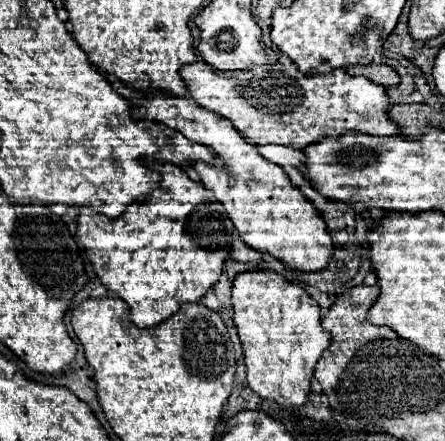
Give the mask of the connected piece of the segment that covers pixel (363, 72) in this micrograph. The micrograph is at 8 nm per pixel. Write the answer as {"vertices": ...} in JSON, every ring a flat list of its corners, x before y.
{"vertices":[[369,64,369,66,347,66,347,72,353,76,365,76,385,88,399,84,399,74,387,64]]}

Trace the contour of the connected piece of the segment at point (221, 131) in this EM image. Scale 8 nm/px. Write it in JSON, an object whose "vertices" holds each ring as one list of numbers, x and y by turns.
{"vertices":[[147,92,145,102,133,106,133,118,163,122,197,144,207,144,213,148,213,152,225,162,225,168,213,168,205,162,193,162,193,168,197,170,205,188,211,190,225,206,235,230,253,250,269,252,277,260,303,272,323,270,331,262,333,244,319,212,303,196,303,192,291,184,281,166,265,160,257,152,257,146,249,144,227,118,197,106,191,98,169,96,163,92]]}

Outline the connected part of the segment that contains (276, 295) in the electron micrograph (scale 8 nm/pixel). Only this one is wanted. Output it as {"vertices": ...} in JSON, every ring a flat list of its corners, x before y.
{"vertices":[[273,270,239,272,233,280,231,300,233,300,233,322,243,346,247,382,251,390,257,392,261,398,275,400,283,408,301,408,311,390,313,368,331,340,329,332,325,332,321,326,319,304,301,286,289,282,287,278,283,278]]}

